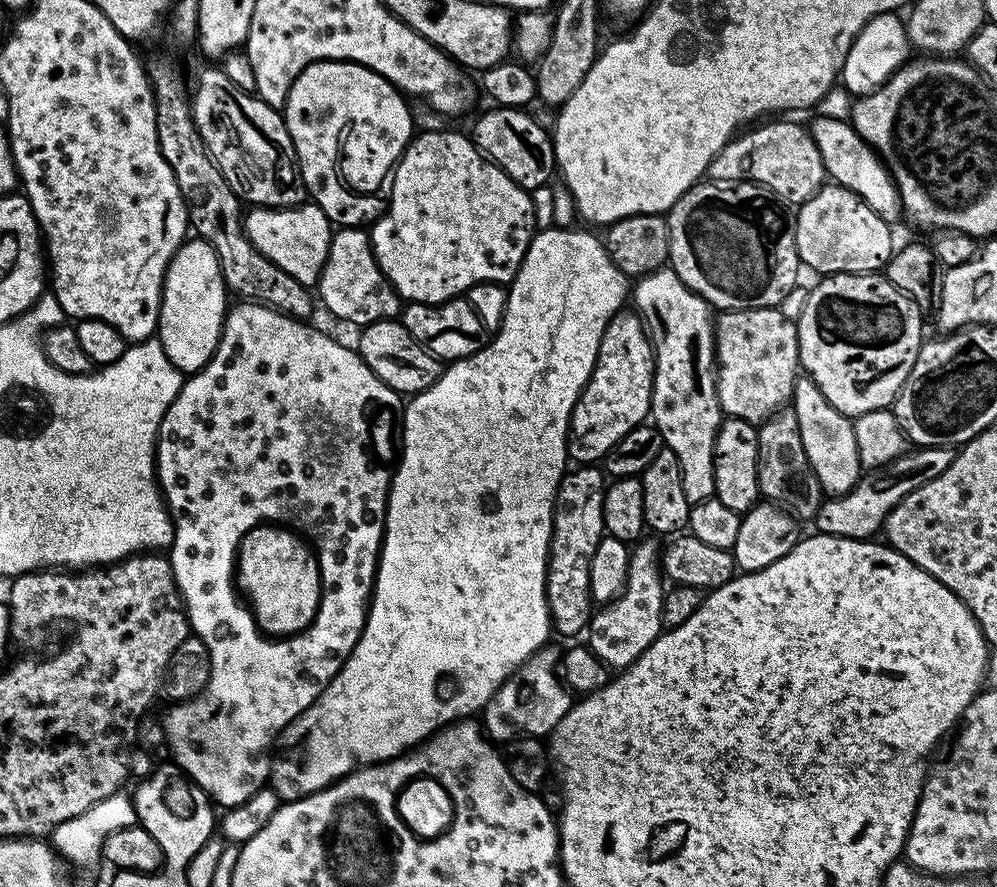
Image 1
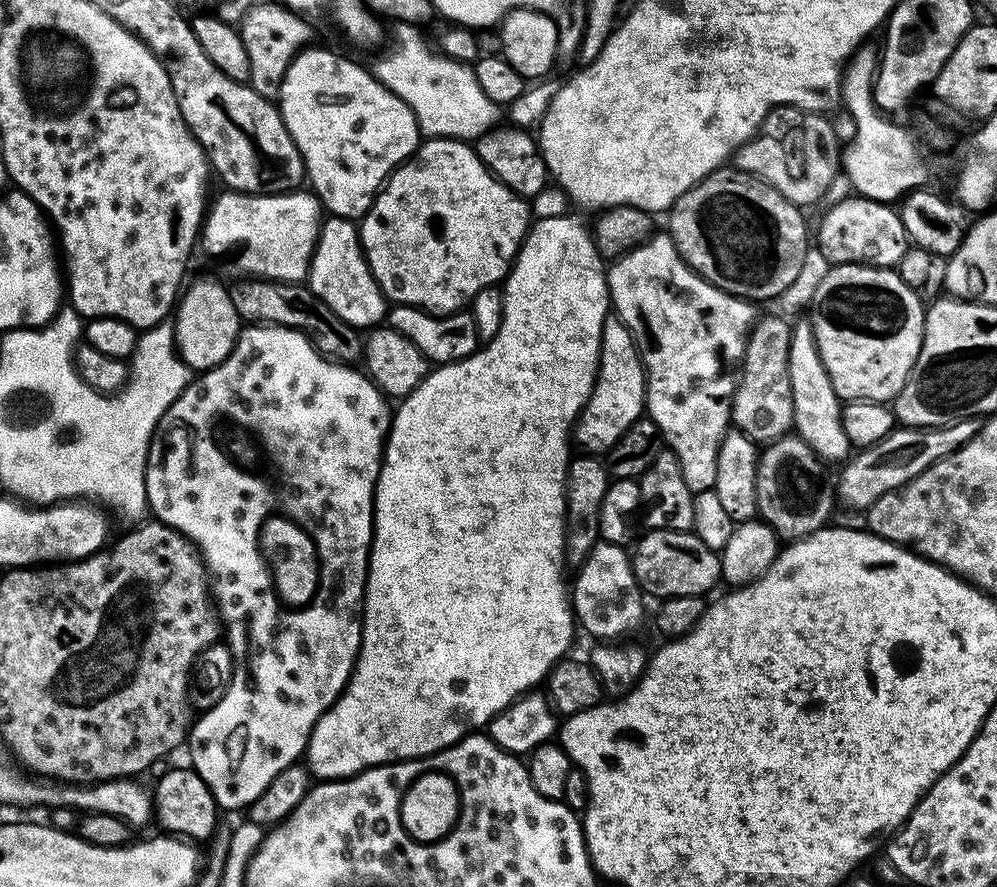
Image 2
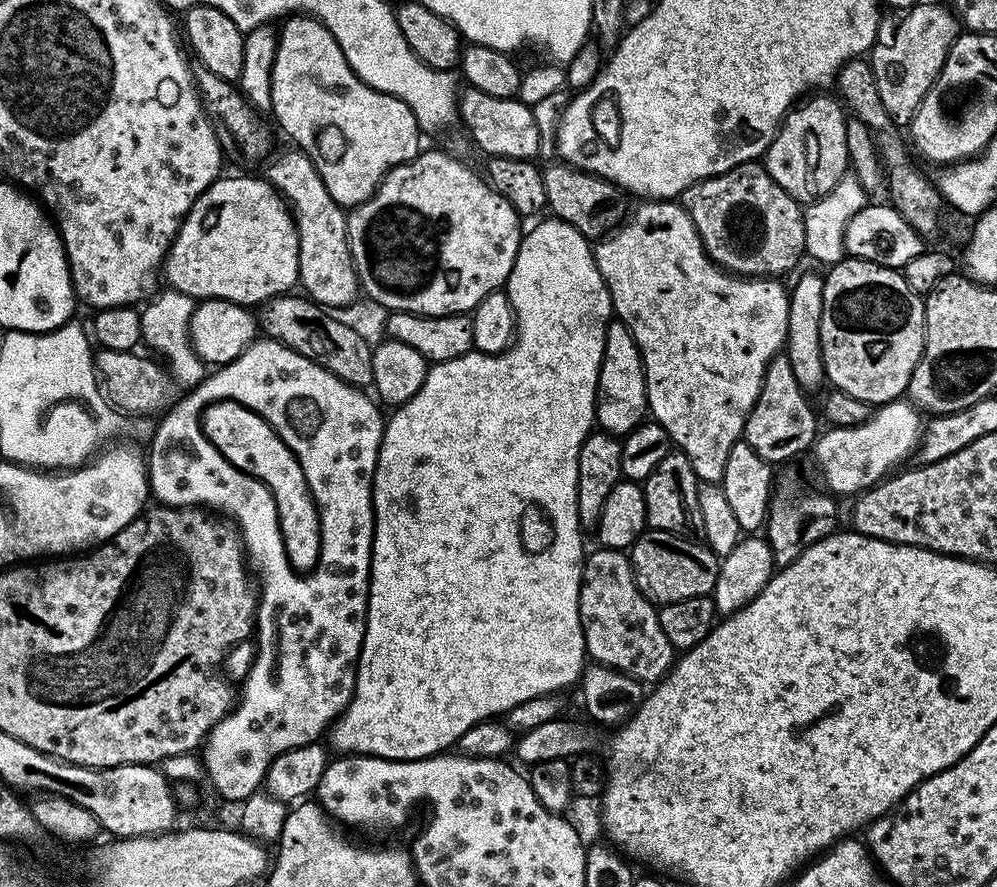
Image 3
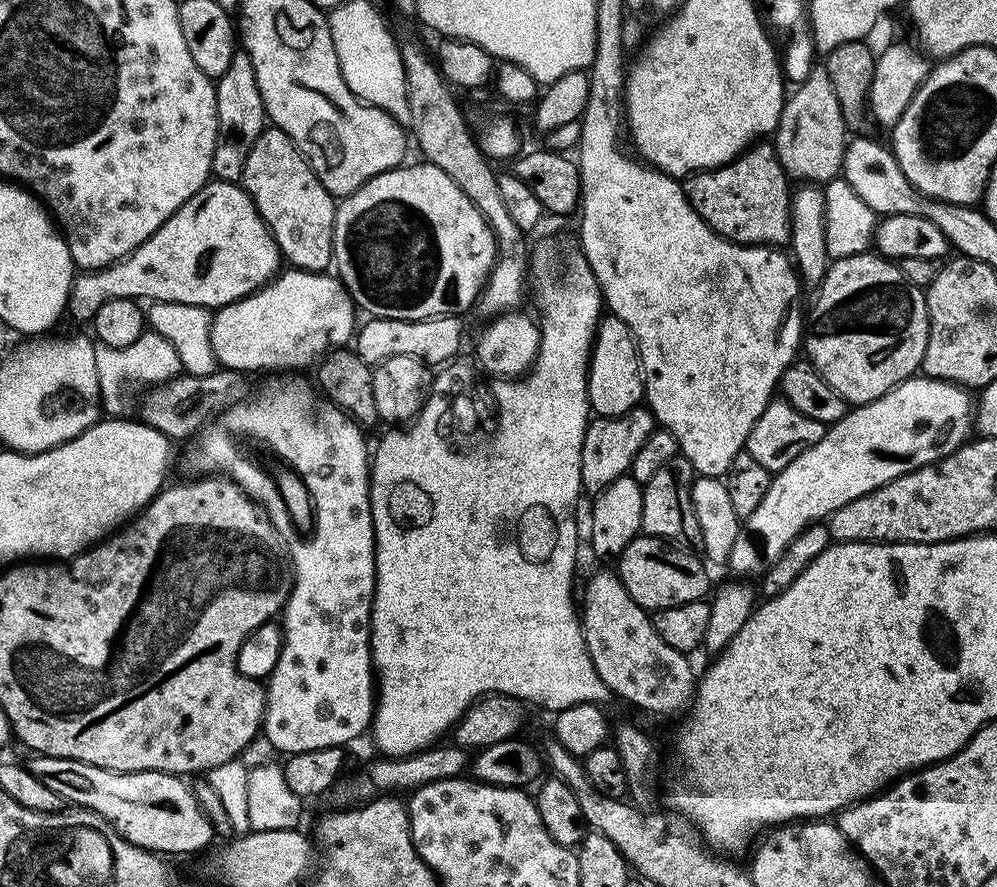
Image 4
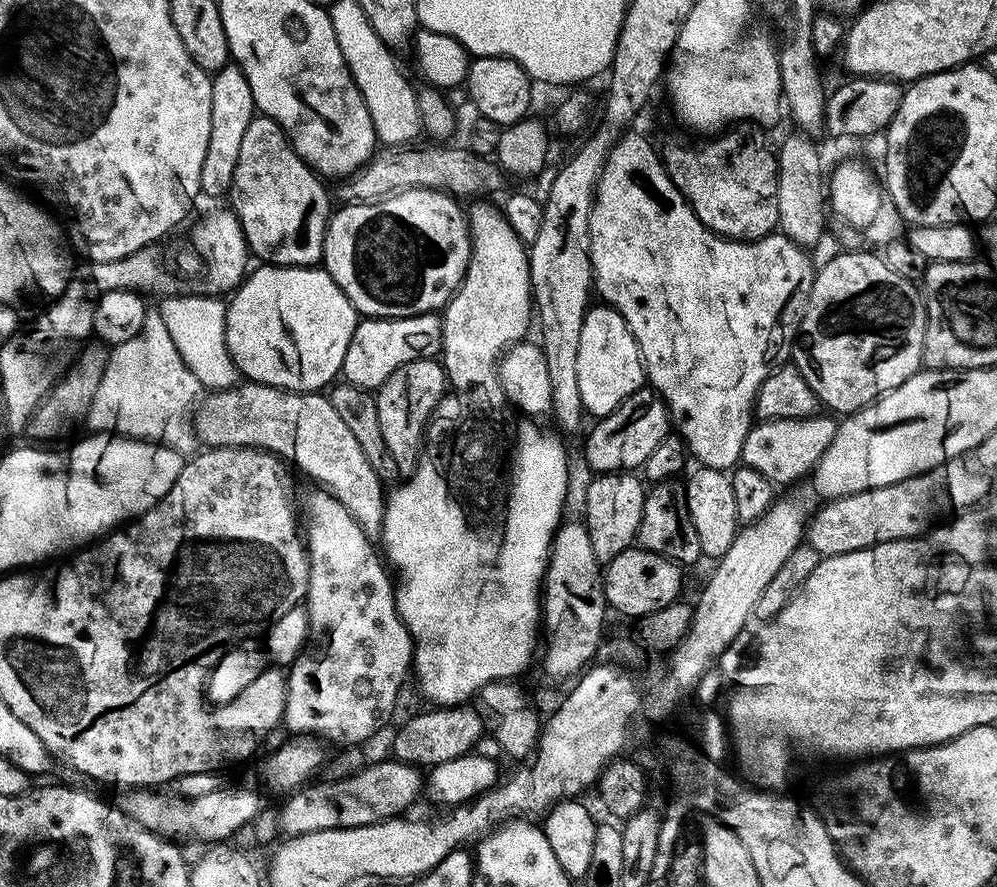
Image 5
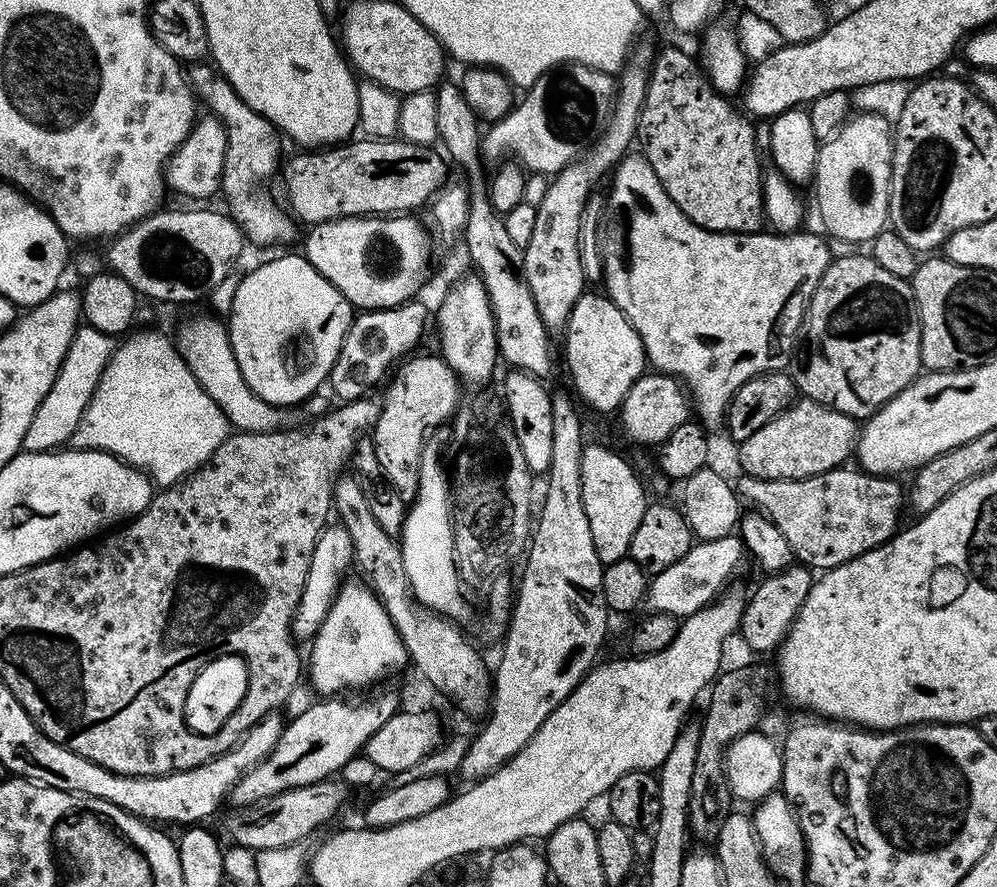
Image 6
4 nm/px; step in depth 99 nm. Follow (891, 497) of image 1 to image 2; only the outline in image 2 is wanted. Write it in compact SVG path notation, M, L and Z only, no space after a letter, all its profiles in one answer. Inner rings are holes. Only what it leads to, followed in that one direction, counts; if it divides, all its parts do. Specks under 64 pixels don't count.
M979 419L963 420L945 428L905 428L897 427L885 440L880 440L872 448L859 449L843 465L840 481L834 484L834 496L848 508L867 508L882 494L890 494L903 484L909 484L915 476L922 474L931 464L937 464L942 457L957 452L970 438L974 438L980 431Z

